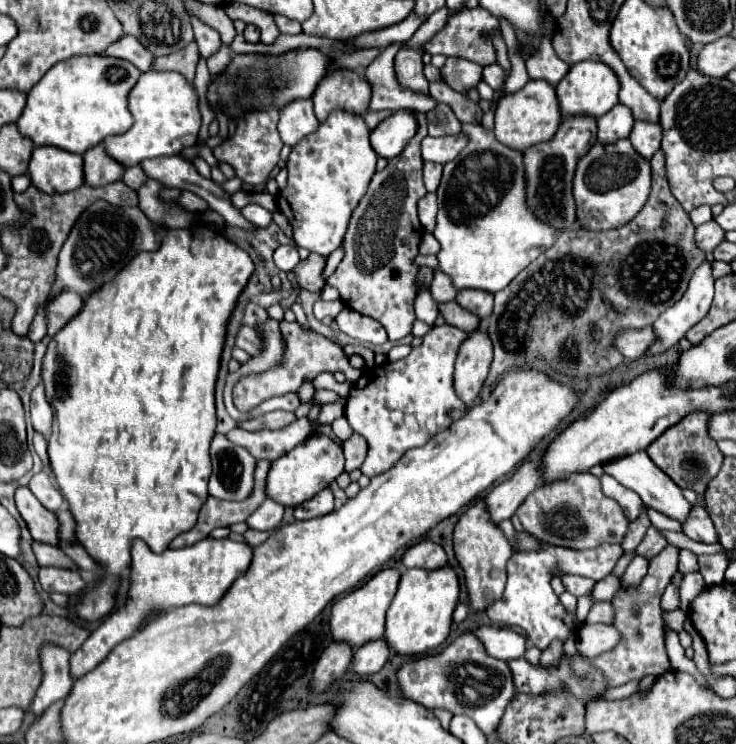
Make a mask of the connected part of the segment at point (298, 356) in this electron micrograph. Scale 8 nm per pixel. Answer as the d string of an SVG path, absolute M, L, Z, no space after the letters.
M281 321L281 333L287 341L287 351L285 351L285 361L261 375L249 375L249 377L243 377L235 389L233 389L233 401L235 401L235 407L239 411L251 411L255 409L259 403L271 399L271 397L279 397L279 395L287 395L287 393L295 393L301 383L305 379L313 379L317 373L323 373L323 371L341 371L349 383L355 383L359 377L361 377L361 371L359 369L353 369L349 365L349 359L345 357L343 349L335 343L335 341L329 341L327 337L315 333L313 329L305 329L301 327L297 321L289 323L289 321Z

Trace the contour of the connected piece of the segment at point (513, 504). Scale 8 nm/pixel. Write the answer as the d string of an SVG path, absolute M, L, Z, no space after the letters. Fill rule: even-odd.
M533 459L523 463L509 479L493 487L493 491L485 497L485 505L493 523L501 523L503 519L513 517L527 495L539 487L539 473L539 459Z

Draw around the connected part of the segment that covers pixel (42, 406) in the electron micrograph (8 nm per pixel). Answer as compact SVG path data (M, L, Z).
M37 385L35 391L31 393L31 421L33 429L41 433L45 439L51 435L51 425L53 425L53 411L51 405L45 399L43 385Z

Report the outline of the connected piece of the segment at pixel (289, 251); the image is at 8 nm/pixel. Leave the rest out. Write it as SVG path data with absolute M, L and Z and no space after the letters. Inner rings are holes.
M281 245L275 249L273 253L273 261L281 271L291 271L297 267L297 263L301 261L297 255L297 247L295 245Z

